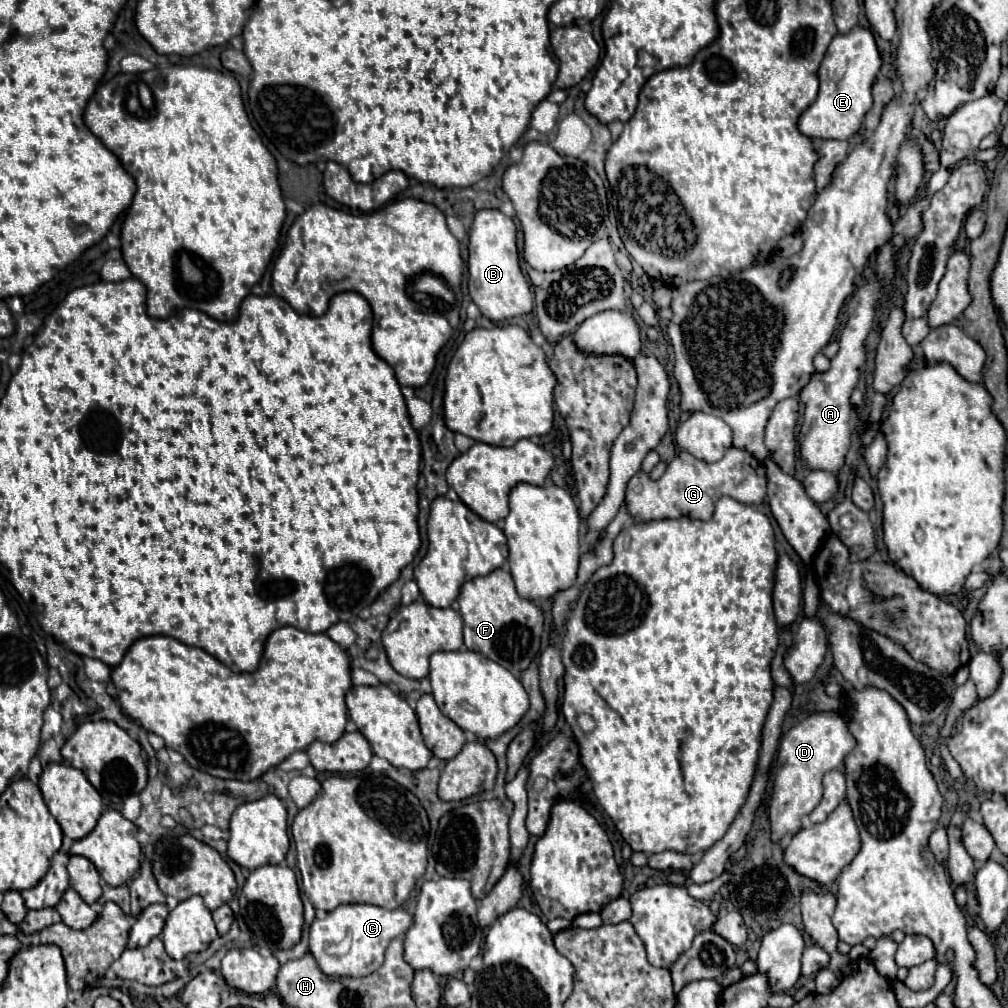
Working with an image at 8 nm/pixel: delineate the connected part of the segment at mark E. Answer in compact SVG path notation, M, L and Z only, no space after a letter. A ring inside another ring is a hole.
M853 27L847 33L837 33L825 53L825 59L819 67L819 95L813 105L807 107L807 111L799 117L799 129L811 139L849 139L855 135L863 123L865 113L873 105L871 97L871 87L875 83L875 77L881 69L881 55L875 45L875 37L869 29L865 27Z

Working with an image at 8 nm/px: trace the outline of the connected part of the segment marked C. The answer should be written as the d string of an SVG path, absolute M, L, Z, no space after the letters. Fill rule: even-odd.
M341 905L333 913L329 913L325 919L315 919L309 931L309 949L319 961L321 971L325 975L335 977L363 977L373 973L383 965L383 955L387 945L407 933L407 929L413 925L413 915L405 909L383 909L375 905ZM349 933L349 949L345 955L333 955L327 951L329 945L341 943Z

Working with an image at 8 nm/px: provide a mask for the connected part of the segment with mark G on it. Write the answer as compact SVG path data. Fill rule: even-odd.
M731 447L725 457L717 463L705 463L695 459L691 453L681 451L669 465L659 481L651 481L647 473L637 471L629 481L625 503L631 515L649 519L677 519L677 517L693 517L699 521L709 521L713 515L713 507L721 495L729 495L745 505L759 505L767 495L767 473L765 465L749 455L745 449Z

